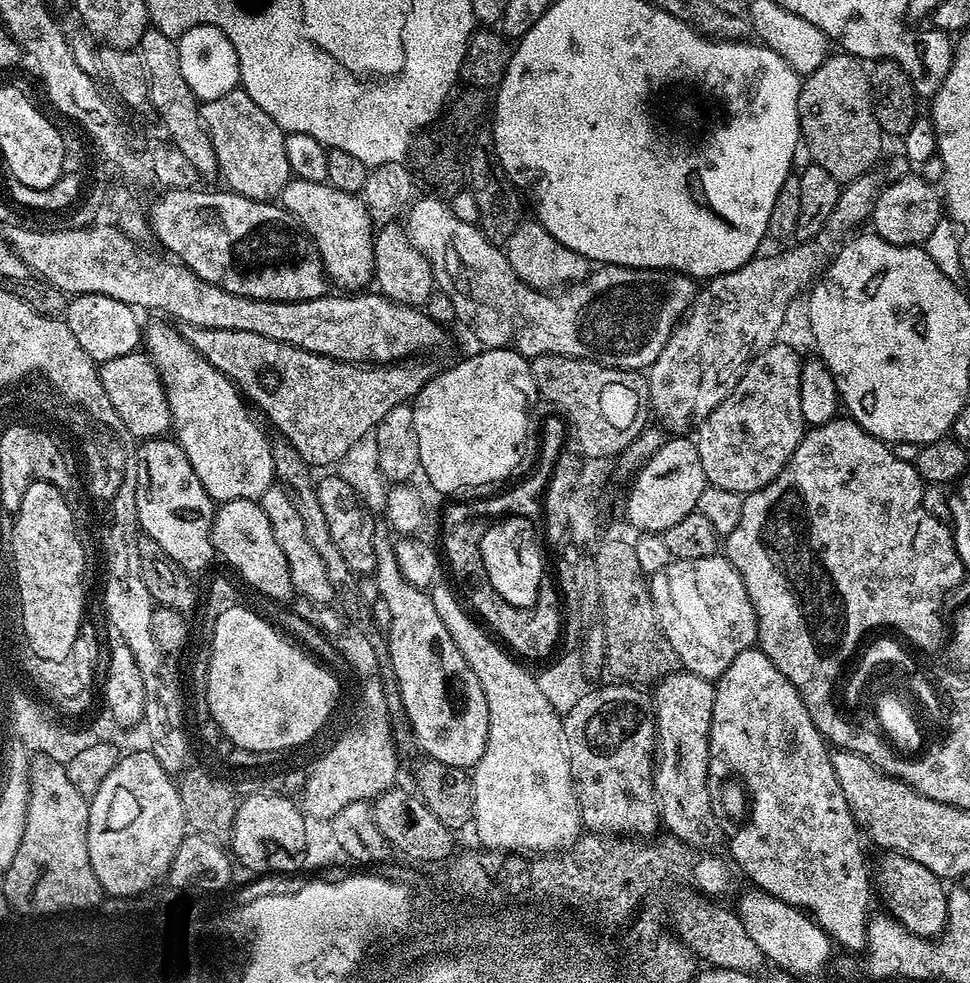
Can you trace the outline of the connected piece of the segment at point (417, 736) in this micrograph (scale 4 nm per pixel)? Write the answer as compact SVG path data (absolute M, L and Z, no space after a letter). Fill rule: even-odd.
M376 523L372 541L376 559L374 573L378 590L376 592L380 598L386 600L392 619L386 630L389 658L415 743L418 746L420 743L420 748L424 751L423 755L429 760L437 760L451 768L471 770L475 768L486 750L488 737L486 694L482 694L482 686L478 683L478 678L474 678L474 670L470 670L466 658L462 658L462 650L454 646L454 638L450 638L450 630L446 630L434 606L432 596L425 589L414 586L402 576L396 557L394 536L387 523Z

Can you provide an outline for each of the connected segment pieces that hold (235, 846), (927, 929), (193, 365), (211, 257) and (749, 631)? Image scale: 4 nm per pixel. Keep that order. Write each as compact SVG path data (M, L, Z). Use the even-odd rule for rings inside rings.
M256 792L237 803L230 852L239 867L241 864L252 872L296 872L305 867L304 850L310 832L304 825L306 816L301 805L297 801L296 804L284 796L267 796L264 792Z
M885 851L881 856L884 857L877 862L876 868L874 864L874 884L878 896L888 903L887 911L892 919L916 936L939 937L948 924L948 892L945 881L926 870L922 862L914 862L908 856L890 851Z
M156 318L149 328L147 325L143 329L142 348L160 372L160 381L172 415L174 439L186 454L190 466L194 466L194 474L198 474L202 486L208 491L208 497L213 502L259 501L260 495L274 484L270 440L268 436L264 437L263 430L252 421L252 416L248 413L249 405L236 385L209 360L202 358L202 354L198 354L198 350L194 350L191 342L180 333L179 327L173 326L167 319Z
M199 187L167 189L147 209L148 224L155 243L165 248L198 278L246 298L259 300L313 300L329 291L330 281L312 237L279 203L251 200L237 192L199 192Z
M727 556L669 559L668 565L651 577L650 587L662 630L687 671L715 681L738 654L757 643L756 611Z

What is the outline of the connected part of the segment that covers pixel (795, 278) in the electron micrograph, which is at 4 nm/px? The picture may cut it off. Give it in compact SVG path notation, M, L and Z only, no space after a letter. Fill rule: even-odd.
M873 170L858 178L847 181L840 189L838 206L830 213L826 226L814 238L801 240L795 246L780 252L777 256L757 255L748 260L738 270L730 270L721 276L711 277L697 291L695 301L684 314L683 320L676 325L670 334L666 346L662 346L662 354L647 369L648 399L651 411L661 425L672 434L688 434L712 413L725 398L738 386L744 371L752 363L759 352L764 352L776 343L775 335L778 326L785 317L786 308L796 296L803 296L812 285L823 276L825 270L832 265L833 258L845 243L846 235L857 231L860 223L867 221L872 215L872 208L882 191L879 171Z

